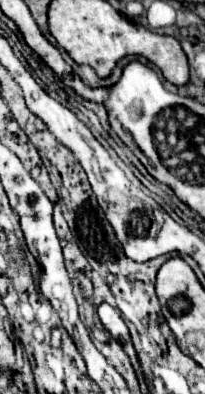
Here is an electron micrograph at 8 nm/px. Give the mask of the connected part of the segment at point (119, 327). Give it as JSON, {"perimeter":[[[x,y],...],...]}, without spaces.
{"perimeter":[[[102,302],[98,306],[98,316],[100,316],[100,322],[104,326],[104,330],[108,330],[122,346],[126,346],[126,354],[128,356],[136,356],[136,350],[132,346],[132,340],[130,340],[130,332],[128,332],[128,326],[126,322],[122,320],[120,312],[116,308],[112,308],[110,304]]]}

